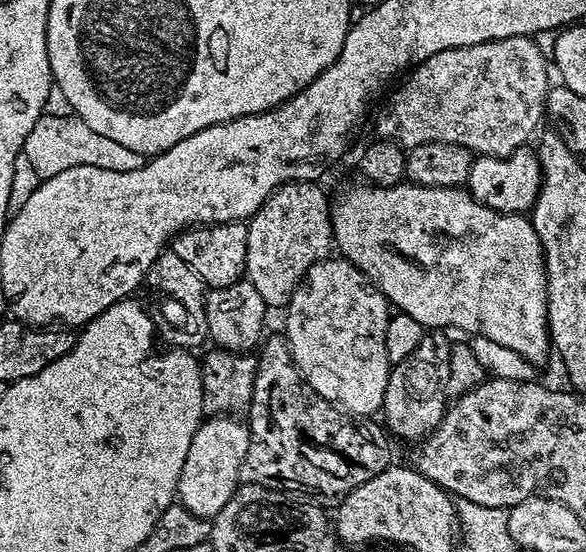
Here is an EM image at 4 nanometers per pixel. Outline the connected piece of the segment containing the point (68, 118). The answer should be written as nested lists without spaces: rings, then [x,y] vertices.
[[[52,112],[43,114],[37,120],[32,131],[25,138],[23,155],[28,162],[35,167],[36,174],[40,180],[55,177],[61,171],[70,170],[74,166],[97,166],[104,170],[115,170],[121,173],[130,173],[138,170],[146,158],[134,150],[97,134],[90,126],[78,116],[65,114],[66,116],[54,116]]]

